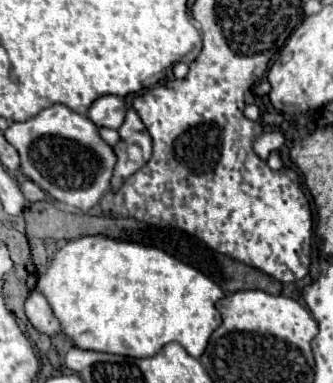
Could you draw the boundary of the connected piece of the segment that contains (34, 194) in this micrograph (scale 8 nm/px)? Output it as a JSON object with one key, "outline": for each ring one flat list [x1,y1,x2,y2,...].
{"outline":[[26,179,26,181,22,181,22,193,26,195,26,199,28,199,28,203,36,203,36,201,42,201,44,199,44,191,36,185,36,183,32,183,30,179]]}

